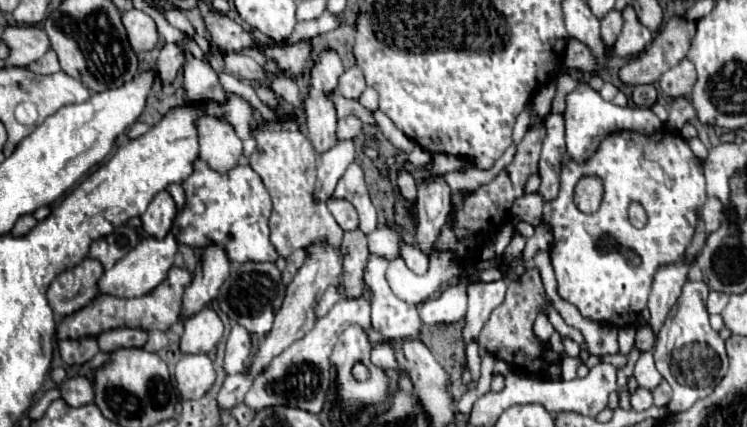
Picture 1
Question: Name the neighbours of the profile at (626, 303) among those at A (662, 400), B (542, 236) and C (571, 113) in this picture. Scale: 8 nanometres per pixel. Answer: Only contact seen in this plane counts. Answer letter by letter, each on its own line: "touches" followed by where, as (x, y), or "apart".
A: apart
B: touches (551, 233)
C: touches (605, 138)

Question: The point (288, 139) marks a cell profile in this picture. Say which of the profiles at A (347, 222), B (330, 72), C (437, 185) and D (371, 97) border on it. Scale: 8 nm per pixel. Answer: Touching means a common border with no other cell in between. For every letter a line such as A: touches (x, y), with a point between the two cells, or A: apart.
A: touches (333, 217)
B: touches (311, 143)
C: apart
D: apart

